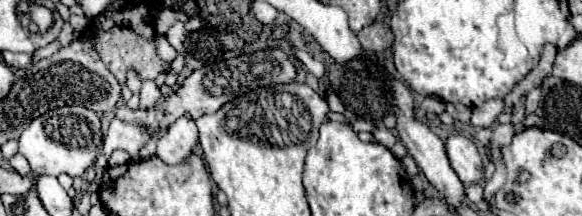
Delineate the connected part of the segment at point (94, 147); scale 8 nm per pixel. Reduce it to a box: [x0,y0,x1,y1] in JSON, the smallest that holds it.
[19,105,101,179]

